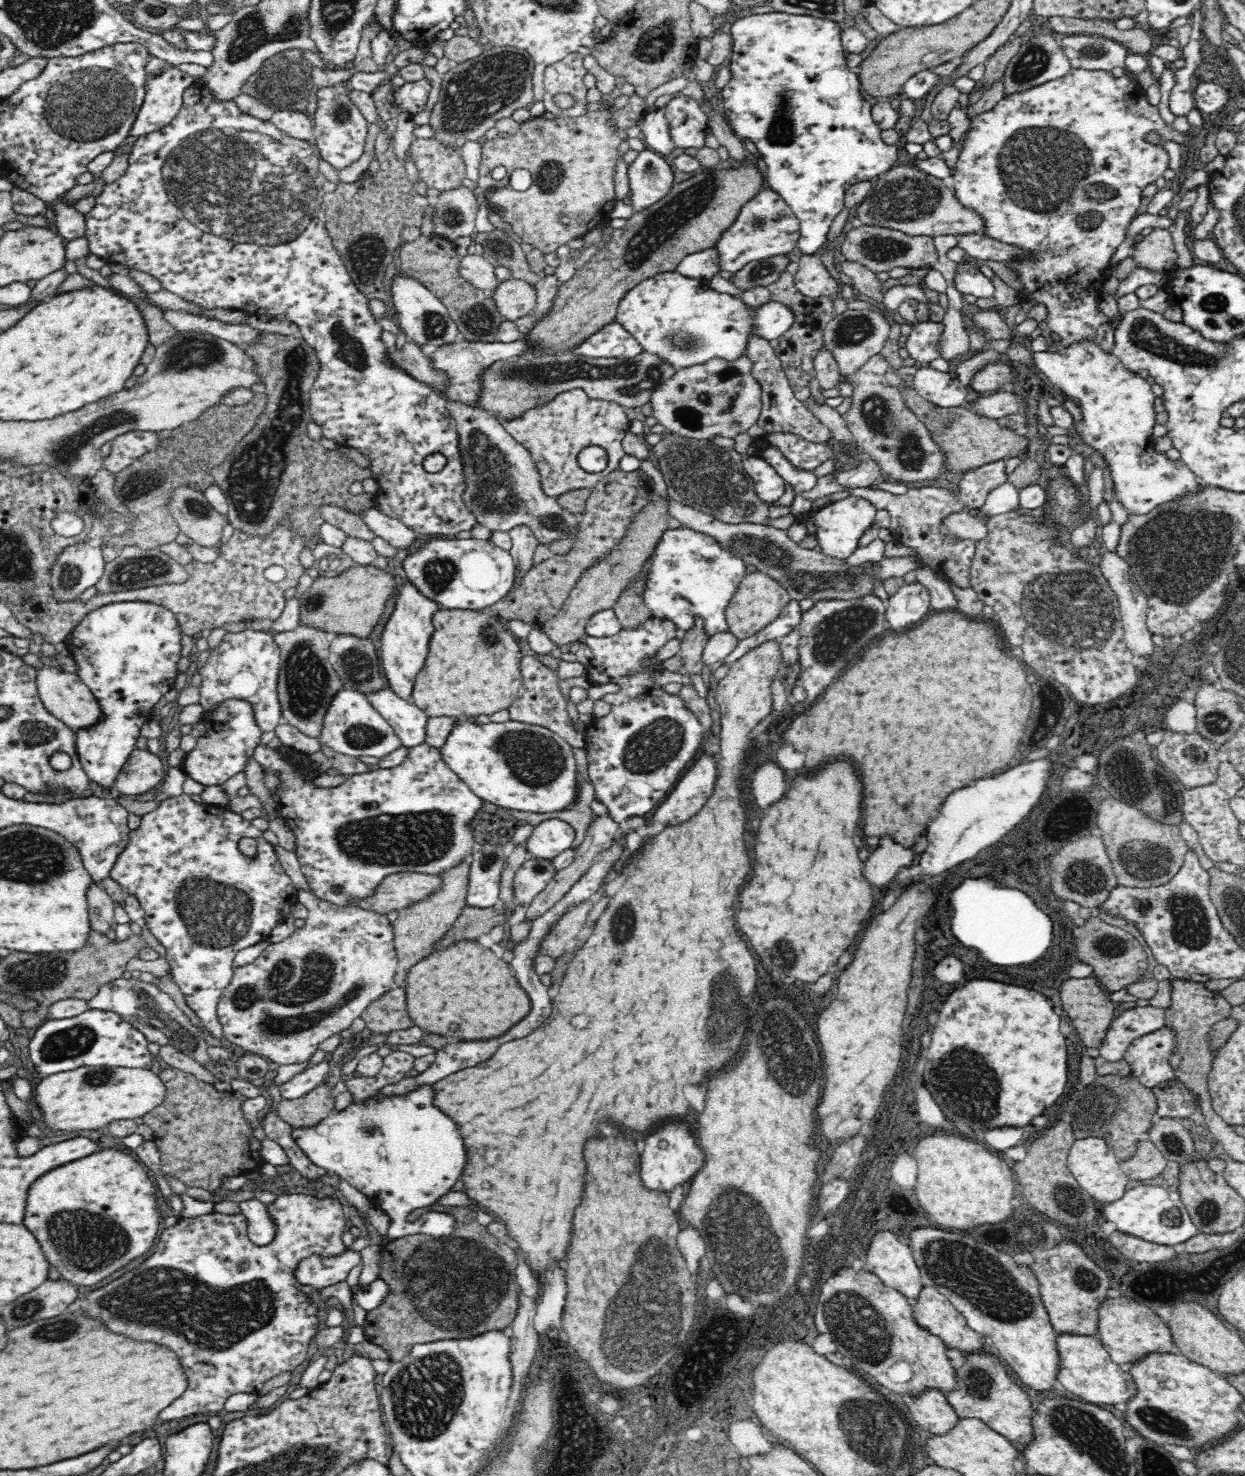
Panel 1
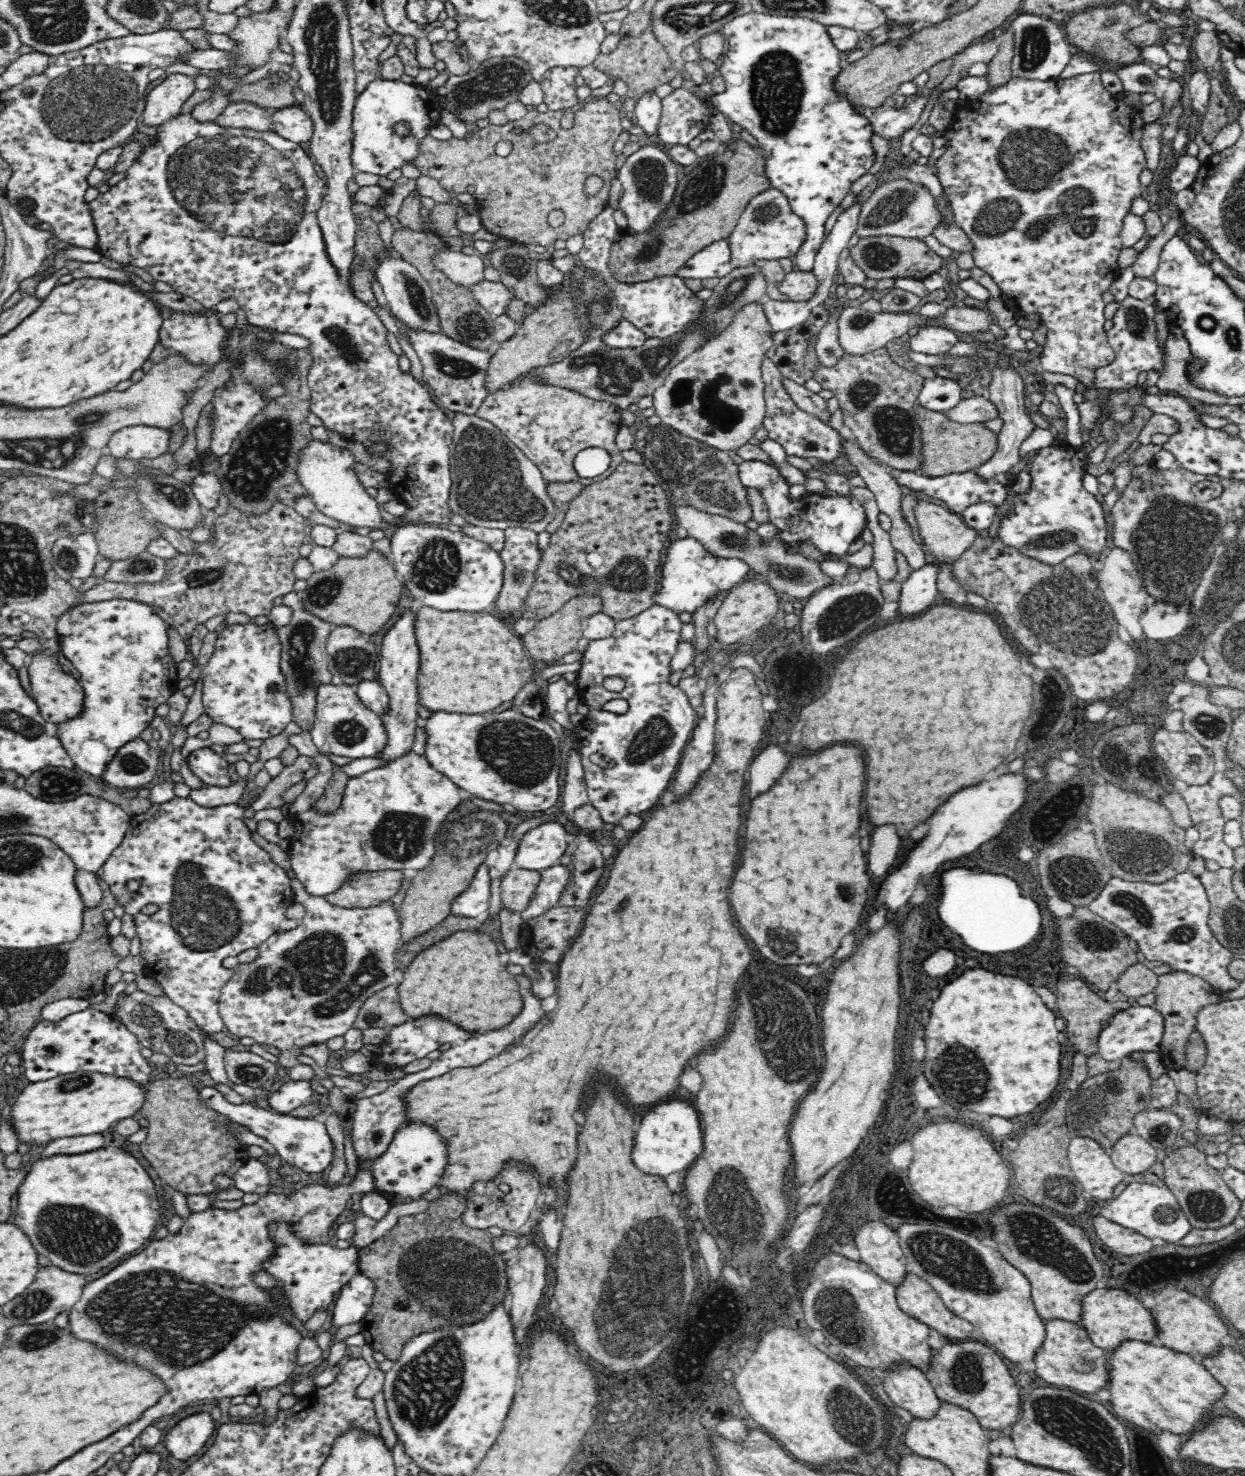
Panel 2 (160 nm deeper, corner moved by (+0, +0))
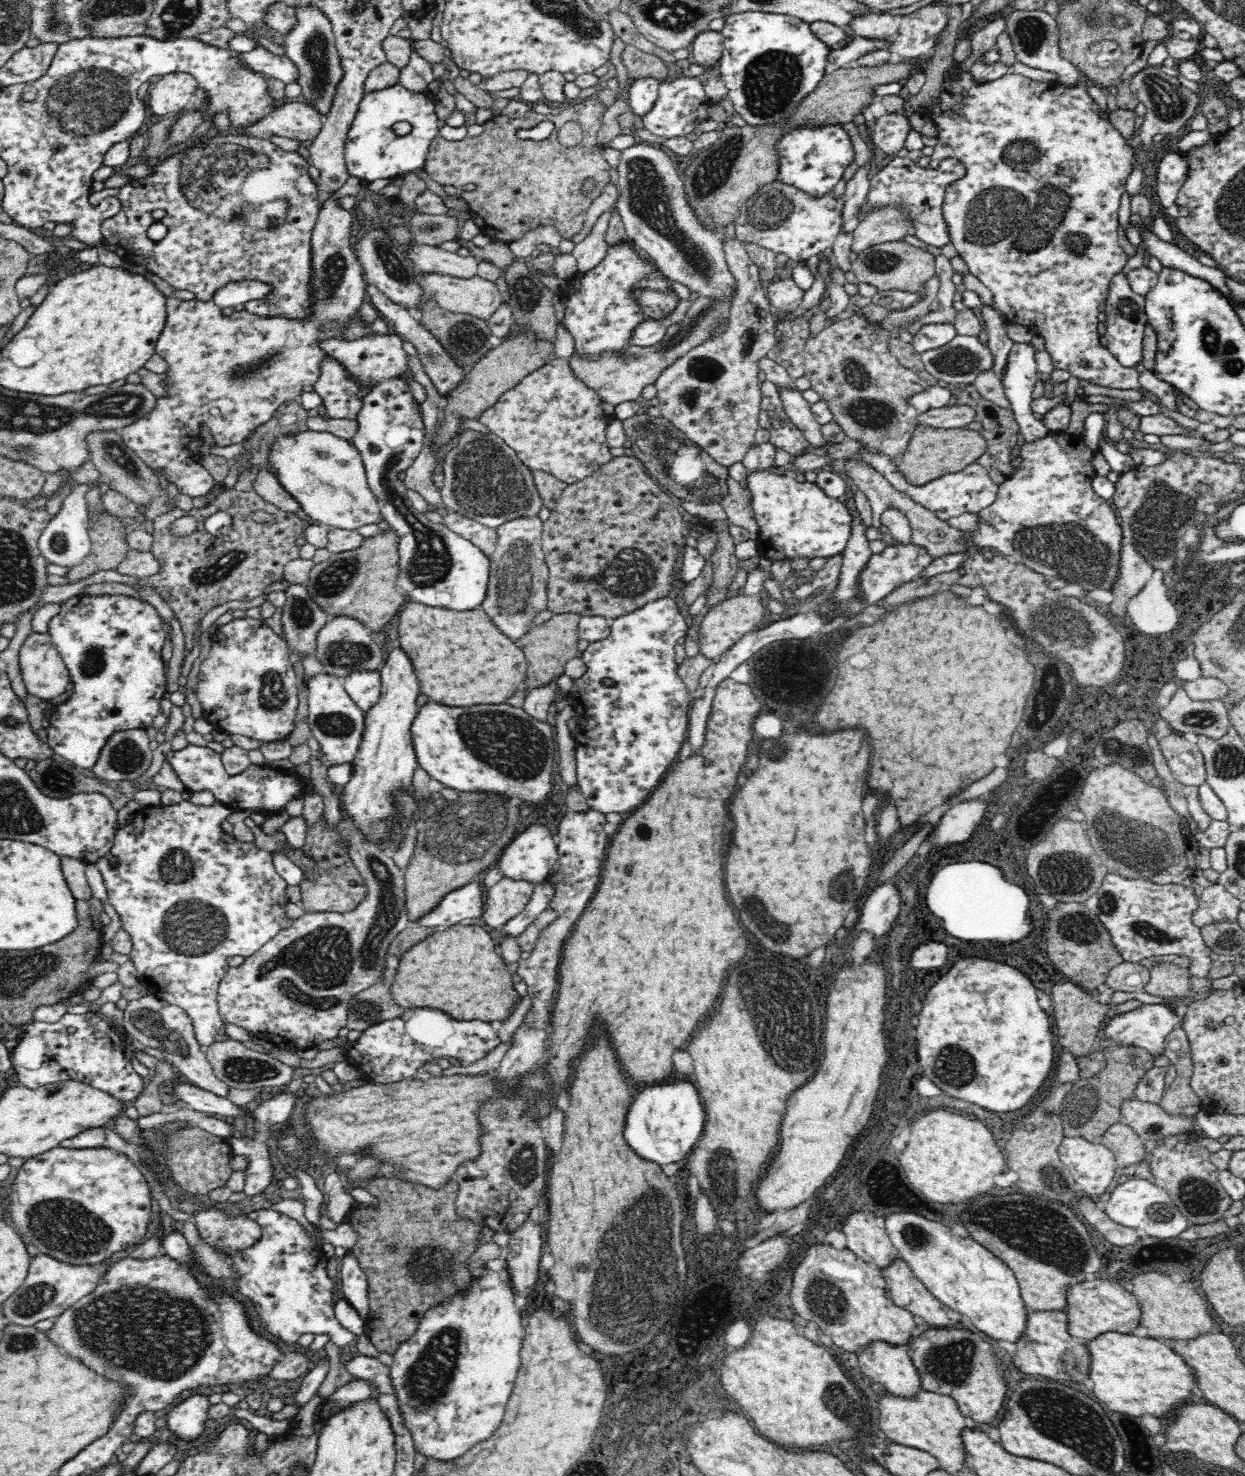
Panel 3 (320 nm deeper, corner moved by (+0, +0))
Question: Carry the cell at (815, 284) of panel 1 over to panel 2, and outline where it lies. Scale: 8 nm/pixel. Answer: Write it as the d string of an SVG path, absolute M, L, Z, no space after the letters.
M813 269L791 271L782 280L779 291L788 301L808 301L817 294L818 277Z

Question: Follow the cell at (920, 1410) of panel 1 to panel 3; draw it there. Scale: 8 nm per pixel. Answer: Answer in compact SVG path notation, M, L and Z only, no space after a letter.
M876 1340L858 1356L858 1365L876 1388L897 1398L910 1400L923 1390L920 1371L906 1346L889 1346Z

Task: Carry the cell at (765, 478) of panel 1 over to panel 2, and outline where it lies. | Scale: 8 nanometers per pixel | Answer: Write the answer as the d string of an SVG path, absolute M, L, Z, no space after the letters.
M745 460L739 465L740 480L744 487L760 492L768 506L770 522L786 544L810 540L824 556L844 557L850 544L860 537L867 527L867 509L854 496L836 498L806 493L798 500L789 497L790 485L779 469L763 460Z

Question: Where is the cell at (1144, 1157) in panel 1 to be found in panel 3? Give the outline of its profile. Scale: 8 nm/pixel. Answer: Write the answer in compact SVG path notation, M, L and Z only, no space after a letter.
M1124 1122L1113 1125L1101 1139L1115 1156L1116 1164L1120 1168L1138 1164L1146 1158L1147 1147L1136 1132Z

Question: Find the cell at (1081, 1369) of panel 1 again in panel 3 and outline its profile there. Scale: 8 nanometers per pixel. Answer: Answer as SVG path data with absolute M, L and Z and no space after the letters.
M1030 1312L1026 1334L1016 1342L1016 1354L1012 1362L1026 1374L1046 1376L1052 1380L1068 1380L1068 1382L1084 1382L1090 1376L1092 1353L1088 1343L1076 1339L1070 1334L1070 1321L1066 1312Z

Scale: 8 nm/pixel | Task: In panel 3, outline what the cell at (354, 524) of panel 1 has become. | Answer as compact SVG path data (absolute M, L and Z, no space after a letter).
M260 470L253 482L253 488L261 496L274 504L280 510L293 513L302 512L300 502L280 484L278 477L269 474L265 470Z

